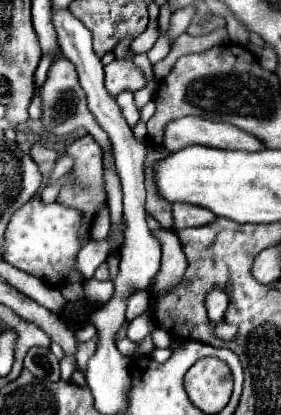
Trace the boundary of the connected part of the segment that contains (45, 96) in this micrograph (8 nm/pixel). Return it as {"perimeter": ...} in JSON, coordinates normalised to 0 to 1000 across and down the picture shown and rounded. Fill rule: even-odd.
{"perimeter":[[[214,142],[192,147],[178,171],[171,171],[171,190],[164,200],[142,210],[142,229],[149,229],[149,296],[157,311],[192,320],[192,325],[242,325],[278,306],[299,306],[335,335],[342,345],[363,354],[370,369],[370,402],[377,407],[406,407],[406,369],[399,369],[399,345],[384,335],[384,325],[349,306],[349,296],[335,296],[335,282],[320,282],[320,267],[306,258],[306,229],[278,200],[278,181],[270,166],[249,147]]]}

